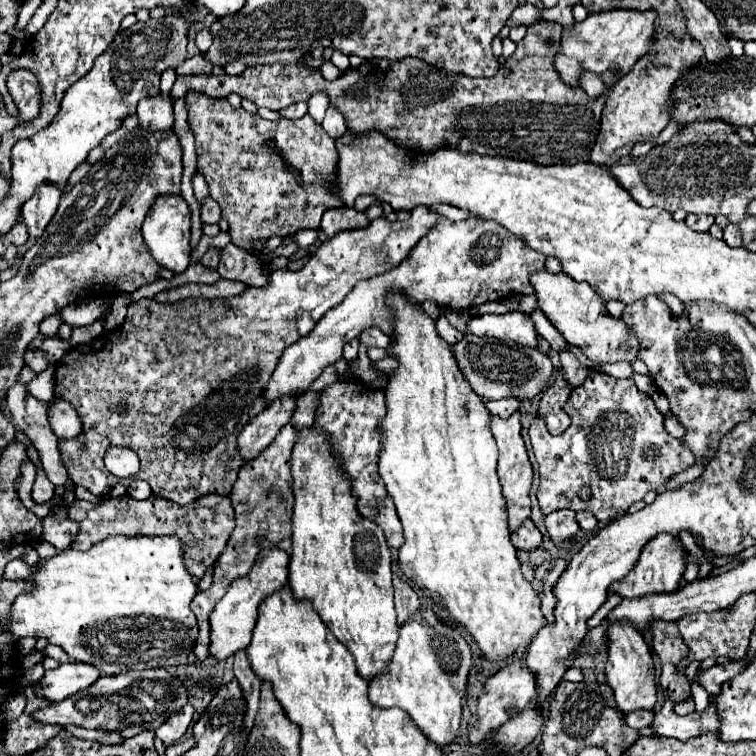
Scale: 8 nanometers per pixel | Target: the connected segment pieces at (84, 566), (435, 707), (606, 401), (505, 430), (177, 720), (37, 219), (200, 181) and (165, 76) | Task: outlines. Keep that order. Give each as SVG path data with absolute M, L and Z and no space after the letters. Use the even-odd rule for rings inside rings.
M109 536L89 550L63 550L53 558L41 560L31 576L35 584L29 594L19 594L11 606L3 632L11 634L17 644L21 638L45 638L49 644L61 646L73 660L89 662L101 670L101 674L113 676L127 670L147 668L171 668L185 664L193 642L199 634L195 614L191 614L191 600L197 594L195 580L183 566L183 546L171 536ZM139 578L151 578L151 588L139 588Z
M419 608L401 624L387 670L369 680L369 700L381 708L403 708L427 738L445 748L457 738L471 656L471 646L461 630L445 624L431 608Z
M589 372L583 386L579 386L571 392L569 400L565 402L565 410L571 416L571 426L563 434L551 436L541 418L535 418L529 428L529 440L533 446L535 460L539 464L537 502L539 502L543 514L551 514L561 508L571 508L573 512L589 510L595 514L595 518L599 522L609 522L617 514L625 514L633 502L643 500L643 496L649 490L657 490L669 478L673 478L675 474L679 474L695 464L693 452L687 450L687 446L683 442L669 436L669 432L663 426L663 414L655 408L653 400L647 394L637 390L637 386L631 378L619 380L609 374ZM647 448L655 448L657 456L647 458L645 456ZM585 484L589 484L593 490L593 496L589 502L583 502L577 496L579 488Z
M515 412L511 418L503 420L503 418L491 418L491 432L495 436L497 448L499 448L499 462L497 462L497 472L499 472L499 480L503 486L503 496L507 500L507 514L509 514L509 530L515 530L521 526L523 520L529 518L531 512L531 500L529 500L529 490L531 490L531 482L533 482L533 468L531 462L527 458L527 450L525 450L525 442L521 438L521 420L519 420L519 412Z
M191 704L183 706L183 710L181 710L181 712L173 714L171 718L167 718L167 722L163 722L163 724L155 730L155 736L157 736L163 744L167 744L167 746L171 746L171 744L179 742L179 740L185 736L187 728L191 726L193 712L195 712L195 710L193 710L193 706L191 706Z
M39 186L33 198L25 202L23 222L27 224L31 240L43 234L43 230L47 228L47 224L51 222L51 216L59 206L59 198L61 198L61 192L55 186Z
M195 174L193 176L193 188L195 188L195 198L201 202L203 198L209 196L209 190L207 190L207 182L201 174Z
M168 68L163 72L160 82L161 93L170 94L171 88L176 80L176 77L176 72L172 68Z

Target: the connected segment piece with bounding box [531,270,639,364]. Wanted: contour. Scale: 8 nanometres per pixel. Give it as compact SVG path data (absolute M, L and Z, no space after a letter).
M541 270L541 274L531 276L535 296L539 298L539 308L545 312L549 322L561 332L561 336L581 348L585 356L593 362L633 362L639 352L639 338L631 328L617 316L607 312L607 302L591 288L587 282L575 282L567 274L551 274Z

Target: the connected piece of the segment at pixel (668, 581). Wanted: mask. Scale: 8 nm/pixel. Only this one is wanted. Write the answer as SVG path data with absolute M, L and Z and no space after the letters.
M659 534L657 538L647 542L647 546L643 546L643 550L639 554L639 562L633 566L633 570L625 578L621 578L619 582L613 584L611 592L617 592L623 598L641 598L647 594L675 592L679 588L679 580L687 566L685 556L687 556L687 548L683 546L683 542L677 536Z

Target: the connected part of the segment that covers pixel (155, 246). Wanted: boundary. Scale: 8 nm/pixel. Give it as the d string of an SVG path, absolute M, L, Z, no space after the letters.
M171 194L159 196L155 200L155 204L151 206L149 214L145 216L141 234L143 234L145 246L151 250L151 256L159 266L163 266L175 274L181 274L187 270L189 256L191 256L191 244L189 244L189 240L191 240L191 210L181 196L171 196Z

